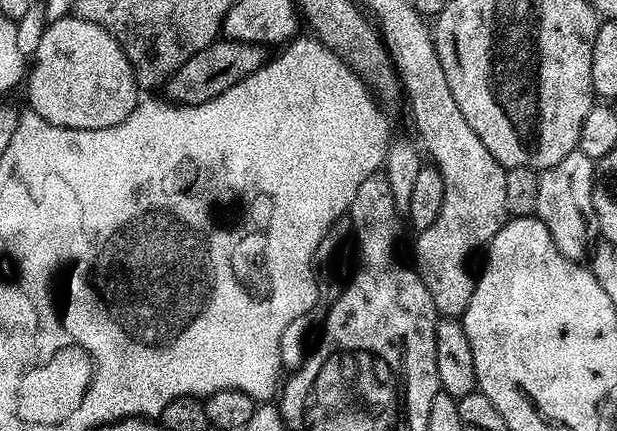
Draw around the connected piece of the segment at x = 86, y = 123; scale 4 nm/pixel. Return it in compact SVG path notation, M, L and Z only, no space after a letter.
M75 16L48 22L45 27L44 35L36 42L36 59L33 62L31 59L30 69L26 74L27 105L35 114L42 116L42 120L71 130L97 130L122 124L122 120L126 120L126 116L134 112L142 90L137 83L132 62L126 52L122 52L118 40L110 36L106 28Z

